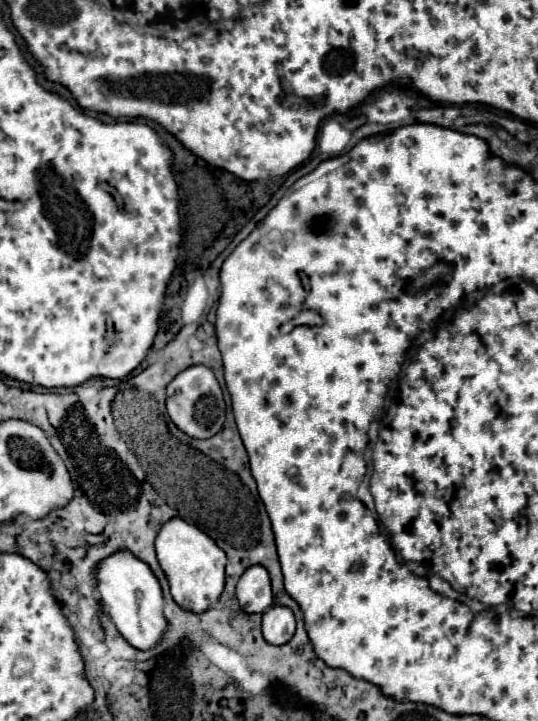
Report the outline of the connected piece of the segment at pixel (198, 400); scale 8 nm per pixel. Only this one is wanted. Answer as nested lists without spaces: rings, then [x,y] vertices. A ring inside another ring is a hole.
[[[192,365],[184,371],[180,371],[166,389],[166,407],[168,415],[174,421],[174,425],[184,431],[190,437],[196,439],[208,439],[216,435],[224,425],[224,397],[222,389],[218,385],[218,379],[214,377],[212,369],[206,365]]]

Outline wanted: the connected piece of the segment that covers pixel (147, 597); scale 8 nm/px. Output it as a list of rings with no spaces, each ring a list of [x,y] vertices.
[[[120,549],[120,553],[104,557],[104,561],[96,567],[96,591],[100,593],[100,601],[112,623],[132,647],[150,649],[160,641],[166,629],[166,619],[162,615],[162,589],[156,575],[148,569],[148,565],[144,565],[144,561],[132,557],[128,549]]]

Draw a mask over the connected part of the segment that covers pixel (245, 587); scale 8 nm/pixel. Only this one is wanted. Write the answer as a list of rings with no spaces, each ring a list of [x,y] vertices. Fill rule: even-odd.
[[[262,565],[248,567],[236,585],[236,597],[246,613],[264,613],[272,607],[274,597],[268,571]]]

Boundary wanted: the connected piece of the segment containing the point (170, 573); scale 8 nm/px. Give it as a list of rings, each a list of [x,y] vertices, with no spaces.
[[[172,517],[172,521],[166,521],[162,525],[156,537],[156,555],[170,583],[170,593],[184,611],[202,613],[224,591],[224,551],[212,541],[212,537],[208,537],[202,529],[186,523],[184,519]]]

